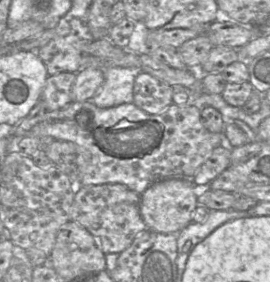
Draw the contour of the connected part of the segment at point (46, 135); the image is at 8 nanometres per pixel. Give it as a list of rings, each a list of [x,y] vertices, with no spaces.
[[[72,102],[64,108],[48,111],[31,133],[41,139],[43,149],[48,141],[62,140],[73,142],[88,153],[88,168],[80,185],[122,184],[141,195],[149,186],[165,179],[192,181],[212,151],[227,139],[223,132],[208,131],[202,124],[200,112],[193,105],[171,104],[156,115],[140,110],[133,103],[99,108],[90,102]]]

